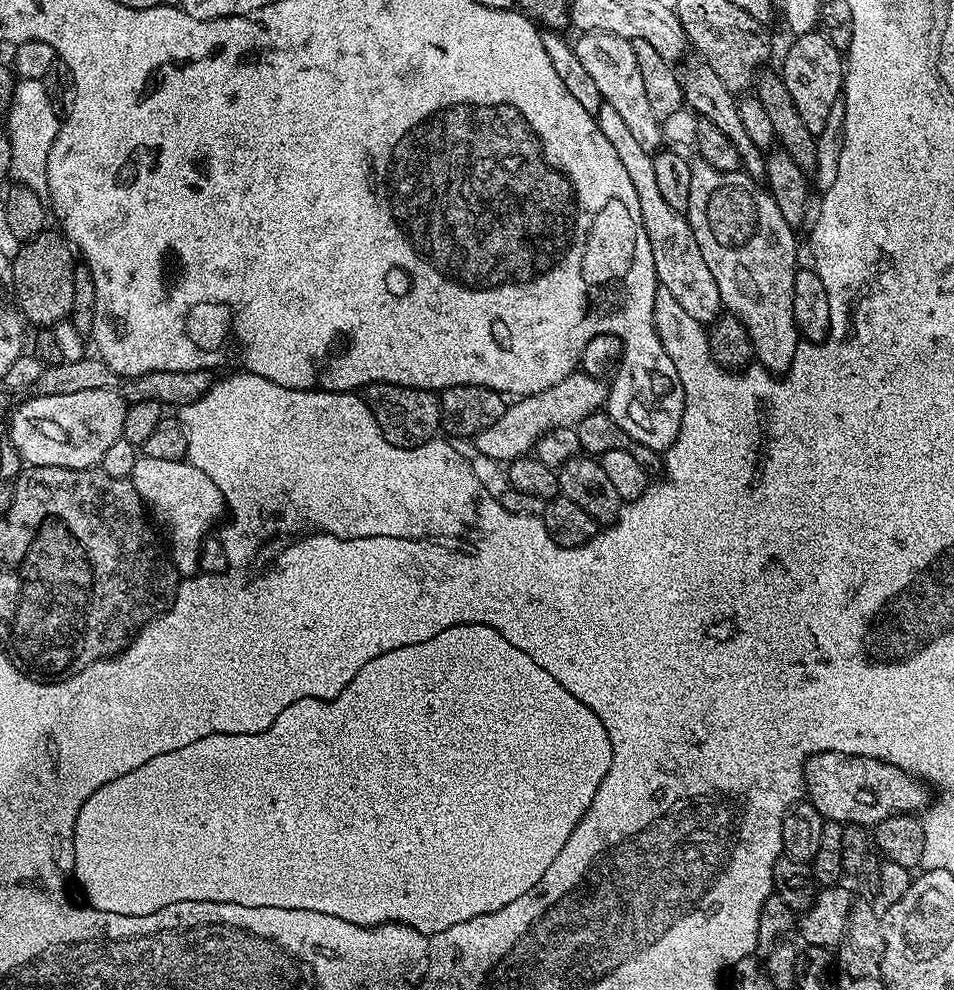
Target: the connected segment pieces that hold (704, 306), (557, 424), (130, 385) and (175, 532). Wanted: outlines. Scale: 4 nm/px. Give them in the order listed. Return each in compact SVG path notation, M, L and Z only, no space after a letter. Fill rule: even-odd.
M603 103L595 117L602 134L606 134L606 139L618 153L626 174L630 174L630 183L638 194L638 210L642 210L642 226L646 226L646 238L650 238L650 250L654 250L654 270L659 287L670 290L678 306L682 306L690 318L699 324L711 325L722 312L718 285L710 275L706 261L702 259L702 249L694 239L694 230L690 230L687 215L674 210L674 206L662 198L658 177L654 174L653 153L642 150L642 145L636 141L634 133L626 126L618 110L614 110L614 106Z
M582 370L572 372L550 390L540 391L532 396L521 396L509 403L502 418L498 418L494 426L486 426L486 430L479 432L474 438L474 444L488 460L511 462L519 456L529 455L536 441L551 429L575 427L582 418L599 411L607 401L608 389L605 383Z
M85 354L78 362L61 360L59 364L50 364L44 367L42 378L38 378L35 391L41 396L69 396L70 394L79 394L81 390L110 388L118 389L128 404L137 404L145 400L146 402L158 402L161 406L168 406L168 404L179 406L202 398L212 389L213 383L213 373L208 370L194 370L193 372L162 370L161 372L121 379L114 370L110 370L110 366L106 366L106 362L101 360L99 355Z
M137 455L130 479L158 528L160 523L159 531L162 536L164 531L166 551L171 556L176 571L184 578L197 575L200 566L200 543L226 516L222 490L218 490L218 486L214 486L214 482L210 482L210 478L206 478L206 474L202 474L198 466L188 463L187 459L165 462L162 458Z

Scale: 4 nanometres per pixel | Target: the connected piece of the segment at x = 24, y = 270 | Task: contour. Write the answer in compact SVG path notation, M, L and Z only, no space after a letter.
M45 230L33 240L21 243L12 257L11 291L16 292L15 307L29 325L55 326L71 317L74 306L74 270L77 267L73 245L59 231Z

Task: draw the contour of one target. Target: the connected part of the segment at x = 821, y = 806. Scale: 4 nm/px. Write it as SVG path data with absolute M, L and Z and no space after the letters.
M815 752L809 756L804 764L804 787L806 800L817 808L818 814L825 820L837 820L842 825L875 826L888 816L919 813L930 800L929 789L924 781L911 776L907 768L887 764L878 758L851 756L841 752Z

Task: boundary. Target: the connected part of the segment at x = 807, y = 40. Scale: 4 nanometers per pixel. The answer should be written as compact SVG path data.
M819 30L797 36L791 42L793 44L784 56L782 75L786 90L790 90L790 98L794 98L794 106L798 109L802 122L806 122L806 130L810 130L810 134L816 137L825 125L834 102L841 99L845 57L841 49L836 48L834 42L830 42L830 38L826 38Z

